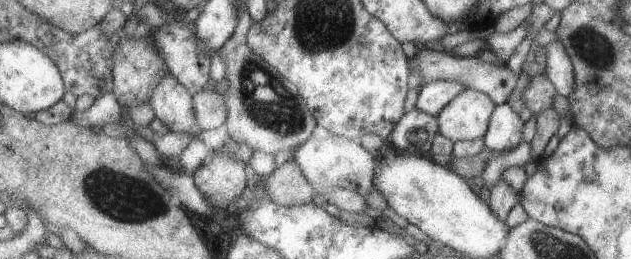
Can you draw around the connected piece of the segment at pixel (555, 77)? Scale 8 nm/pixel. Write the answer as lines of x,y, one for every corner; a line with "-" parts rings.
560,40
551,41
545,46
546,74
559,95
568,98
575,93
575,73
565,47

